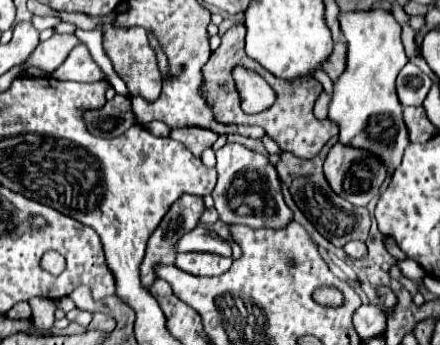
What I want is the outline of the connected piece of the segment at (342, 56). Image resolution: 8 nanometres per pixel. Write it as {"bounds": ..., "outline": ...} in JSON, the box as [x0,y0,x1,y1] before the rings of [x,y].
{"bounds":[322,41,346,79],"outline":[[[338,41],[334,43],[332,55],[322,63],[322,69],[328,73],[330,79],[338,79],[338,75],[344,71],[346,67],[346,43]]]}

